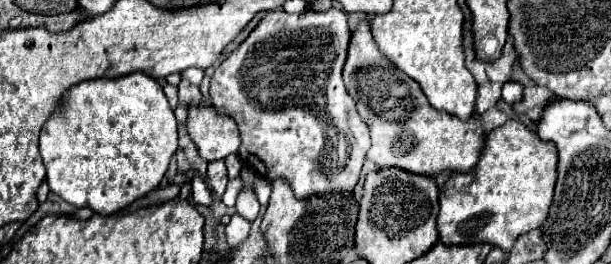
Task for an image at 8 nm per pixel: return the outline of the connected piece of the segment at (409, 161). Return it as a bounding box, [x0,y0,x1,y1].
[342,19,486,177]

